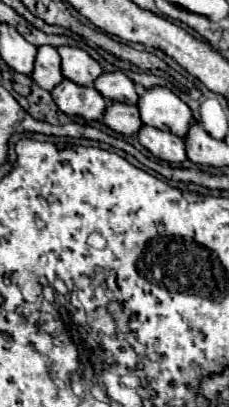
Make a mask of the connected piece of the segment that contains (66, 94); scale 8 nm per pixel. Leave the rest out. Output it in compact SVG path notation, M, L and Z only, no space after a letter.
M63 79L51 91L51 95L57 101L57 107L69 117L101 121L101 113L105 113L105 109L107 109L107 101L105 101L105 97L101 97L101 93L97 93L97 89L75 85L69 79Z

